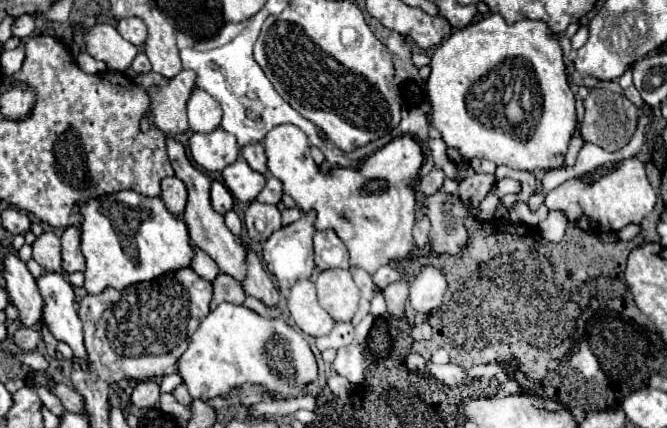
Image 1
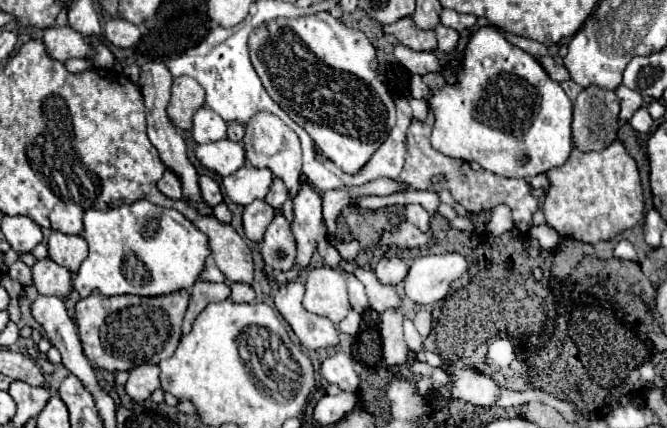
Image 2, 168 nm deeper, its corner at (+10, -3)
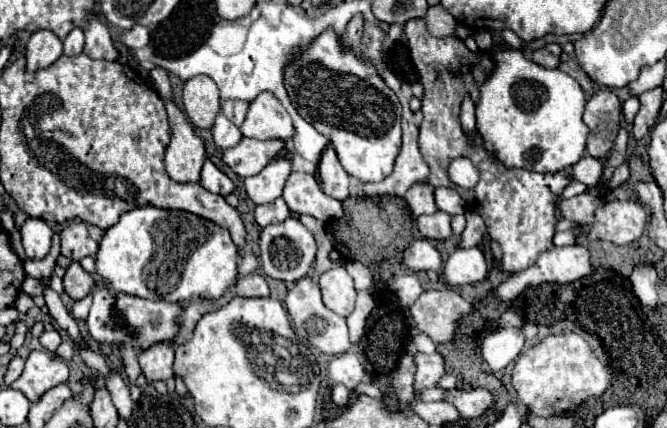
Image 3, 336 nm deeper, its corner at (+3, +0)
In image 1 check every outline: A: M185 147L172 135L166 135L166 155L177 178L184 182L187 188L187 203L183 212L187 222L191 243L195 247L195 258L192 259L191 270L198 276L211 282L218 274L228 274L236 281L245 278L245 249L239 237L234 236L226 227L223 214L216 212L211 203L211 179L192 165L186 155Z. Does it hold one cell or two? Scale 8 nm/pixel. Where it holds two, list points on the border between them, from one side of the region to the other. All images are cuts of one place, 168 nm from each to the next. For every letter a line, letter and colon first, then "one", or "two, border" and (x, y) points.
A: two, border (195, 247), (199, 247), (217, 265), (221, 272)

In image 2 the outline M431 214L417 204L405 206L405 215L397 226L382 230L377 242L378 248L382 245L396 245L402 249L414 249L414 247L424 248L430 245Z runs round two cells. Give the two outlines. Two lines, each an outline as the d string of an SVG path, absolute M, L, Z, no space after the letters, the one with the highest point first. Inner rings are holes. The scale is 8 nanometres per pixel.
M417 204L406 205L403 219L407 223L415 225L423 233L429 233L431 214L424 207Z
M402 218L397 226L382 230L377 246L382 248L382 245L396 245L402 249L414 249L414 247L425 245L424 248L426 248L430 245L430 241L430 233L423 233Z

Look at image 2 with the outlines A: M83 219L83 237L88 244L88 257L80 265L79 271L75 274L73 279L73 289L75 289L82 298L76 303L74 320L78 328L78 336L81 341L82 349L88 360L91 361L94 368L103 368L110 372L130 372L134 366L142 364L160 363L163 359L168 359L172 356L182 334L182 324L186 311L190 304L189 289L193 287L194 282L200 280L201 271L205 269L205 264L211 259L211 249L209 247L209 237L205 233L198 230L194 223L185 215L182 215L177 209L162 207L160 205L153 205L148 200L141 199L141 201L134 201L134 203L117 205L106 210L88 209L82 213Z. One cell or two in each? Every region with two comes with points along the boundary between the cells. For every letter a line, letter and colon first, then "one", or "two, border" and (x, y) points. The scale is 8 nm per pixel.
A: two, border (188, 290), (180, 288), (153, 296), (131, 293), (107, 296), (95, 288), (82, 298)

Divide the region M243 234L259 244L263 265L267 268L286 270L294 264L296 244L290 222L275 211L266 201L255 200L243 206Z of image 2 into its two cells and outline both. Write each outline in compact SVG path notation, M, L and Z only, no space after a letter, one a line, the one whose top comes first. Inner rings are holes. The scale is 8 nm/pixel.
M255 200L249 205L243 206L241 219L243 234L249 241L260 245L266 229L268 229L277 213L278 211L275 211L263 200Z
M277 213L266 229L259 252L263 265L267 268L281 271L294 264L296 244L290 230L290 222L281 213Z

